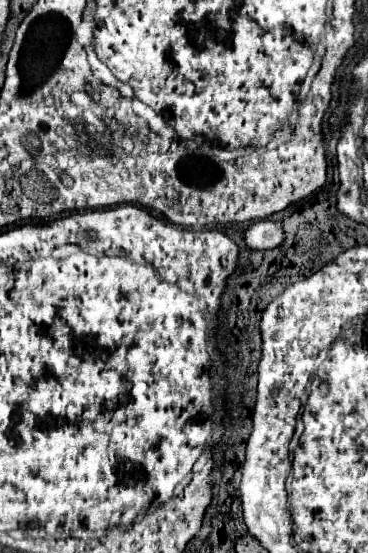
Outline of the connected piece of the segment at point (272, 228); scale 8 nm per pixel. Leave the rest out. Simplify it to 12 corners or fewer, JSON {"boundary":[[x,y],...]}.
{"boundary":[[258,220],[244,232],[250,250],[284,240],[280,222]]}

